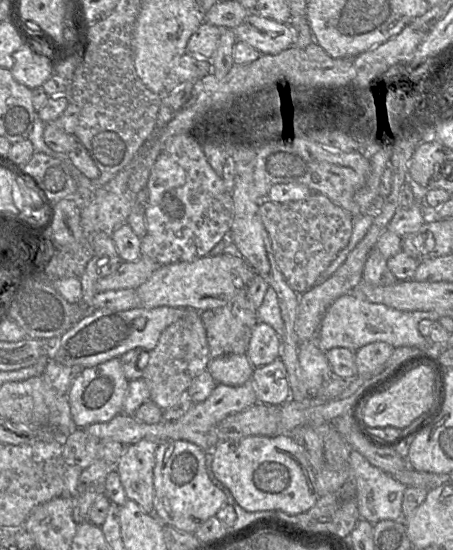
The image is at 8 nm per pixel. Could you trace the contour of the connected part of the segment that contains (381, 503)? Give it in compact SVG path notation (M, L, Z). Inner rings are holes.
M351 450L349 468L355 481L361 519L371 524L382 520L405 519L402 516L402 499L407 486L373 466L356 450Z

